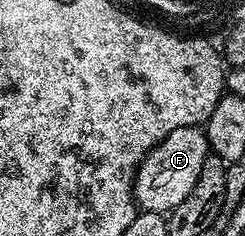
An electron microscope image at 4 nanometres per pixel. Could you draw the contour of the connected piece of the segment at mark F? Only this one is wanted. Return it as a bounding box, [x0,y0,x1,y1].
[132,126,209,215]

